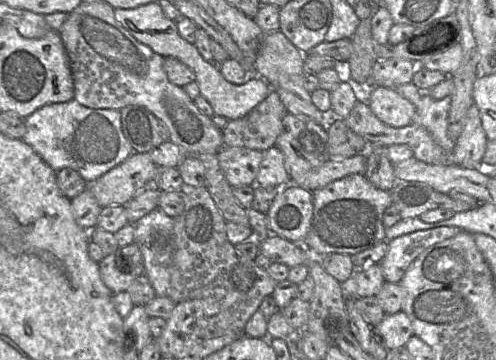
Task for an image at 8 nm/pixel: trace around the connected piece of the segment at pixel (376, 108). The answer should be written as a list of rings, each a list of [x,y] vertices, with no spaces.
[[[374,86],[367,104],[389,126],[404,127],[415,121],[416,107],[393,88]]]

